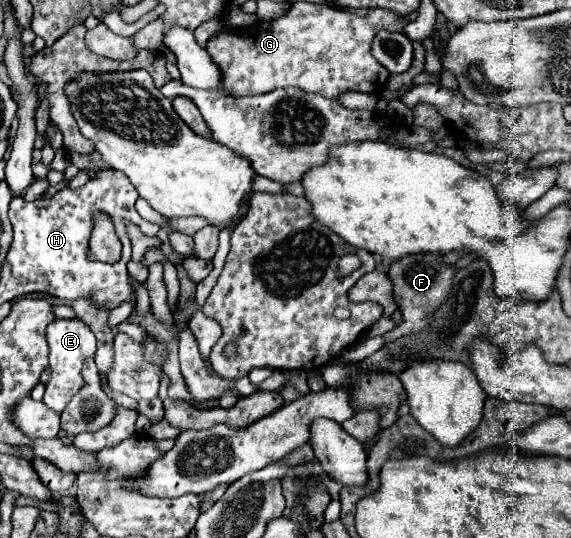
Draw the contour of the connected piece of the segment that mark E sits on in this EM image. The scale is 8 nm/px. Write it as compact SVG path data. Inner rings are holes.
M57 318L47 328L47 340L49 340L50 350L49 365L52 370L49 382L45 386L43 402L55 412L63 412L63 408L69 404L69 400L75 396L75 392L79 392L79 388L83 386L81 364L85 358L95 356L95 336L87 328L87 324L83 324L81 320L59 320Z

